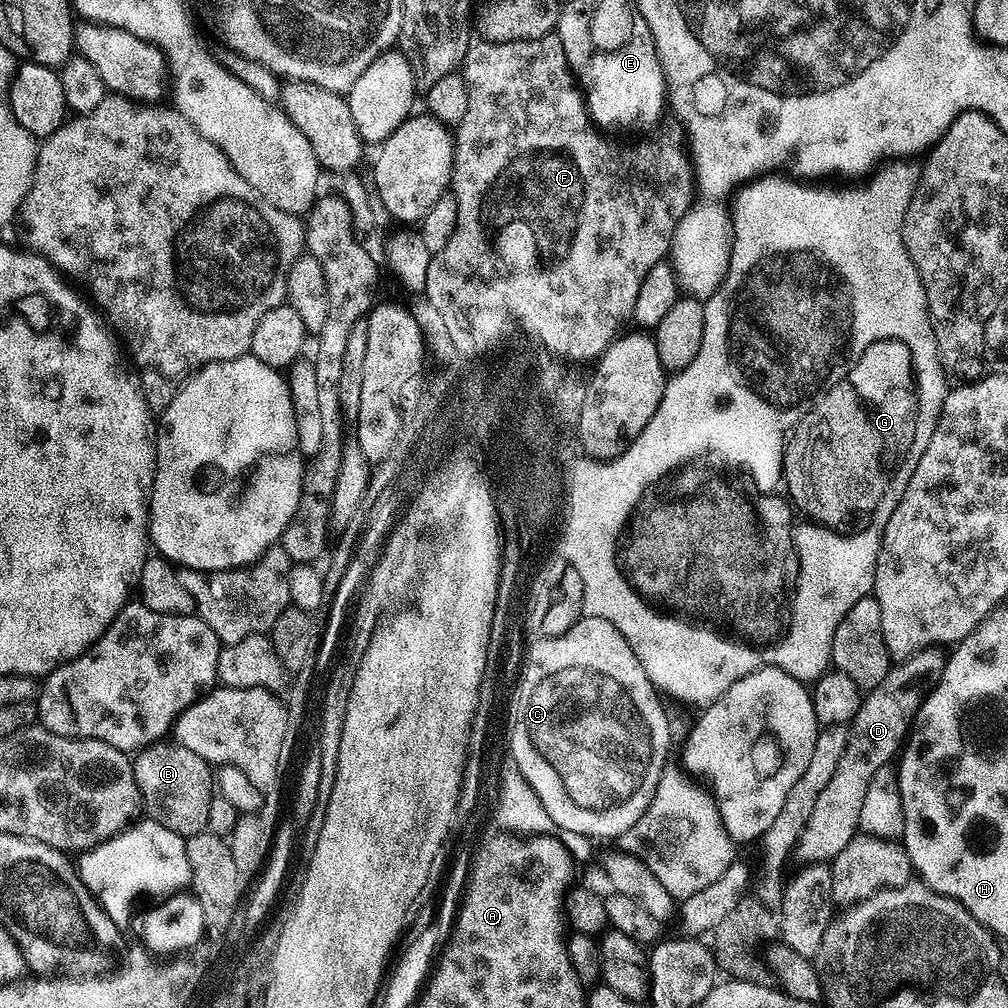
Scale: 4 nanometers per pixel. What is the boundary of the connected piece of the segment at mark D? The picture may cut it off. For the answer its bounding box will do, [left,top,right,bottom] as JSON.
[794,646,946,865]

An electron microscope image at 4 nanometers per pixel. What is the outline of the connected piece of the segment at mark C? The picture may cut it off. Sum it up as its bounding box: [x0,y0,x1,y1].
[506,615,672,838]

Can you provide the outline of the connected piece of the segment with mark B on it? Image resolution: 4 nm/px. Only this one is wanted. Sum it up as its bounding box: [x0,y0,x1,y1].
[132,742,214,837]

